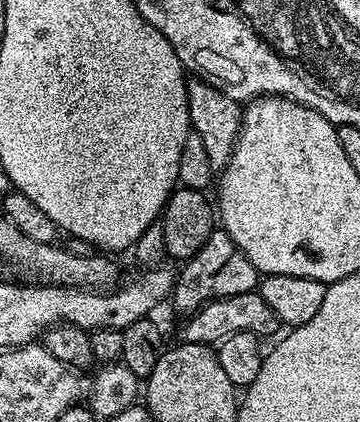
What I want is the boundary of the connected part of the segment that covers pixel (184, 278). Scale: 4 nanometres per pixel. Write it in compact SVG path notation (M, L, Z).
M221 229L213 230L204 245L200 246L200 251L183 262L180 269L182 272L177 272L172 292L172 304L182 317L193 315L214 299L253 291L260 283L260 272L254 268L252 261L248 261L248 257L244 257L244 253L240 253L236 241L232 241L232 237Z

